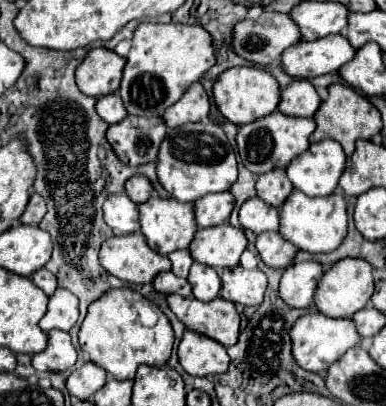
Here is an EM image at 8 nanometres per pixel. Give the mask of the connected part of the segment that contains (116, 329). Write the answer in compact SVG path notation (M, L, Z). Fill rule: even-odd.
M113 288L105 296L97 298L89 306L87 316L79 330L81 350L89 354L91 362L105 368L117 380L133 378L139 364L163 366L171 356L173 340L175 340L173 328L171 328L167 316L157 308L157 304L149 302L147 298L143 298L139 292L133 292L131 288ZM135 300L141 300L141 302L149 304L155 312L159 312L159 320L153 328L143 328L143 324L139 322L139 314L133 306Z

